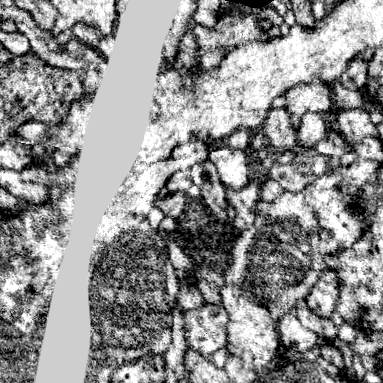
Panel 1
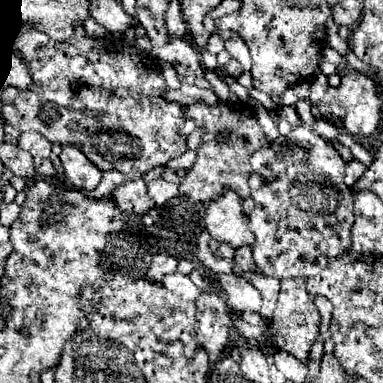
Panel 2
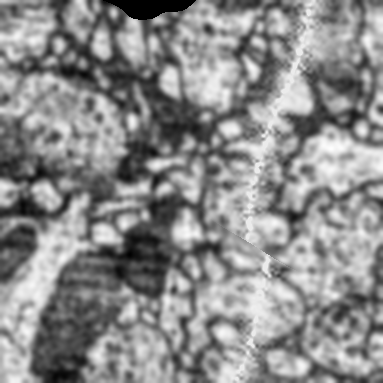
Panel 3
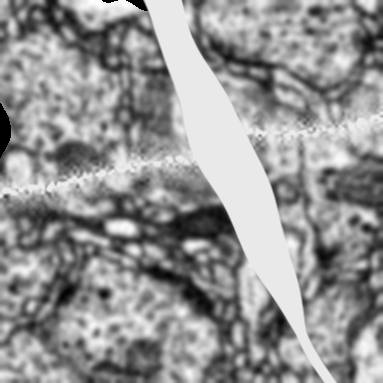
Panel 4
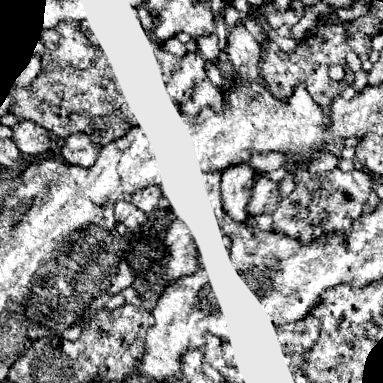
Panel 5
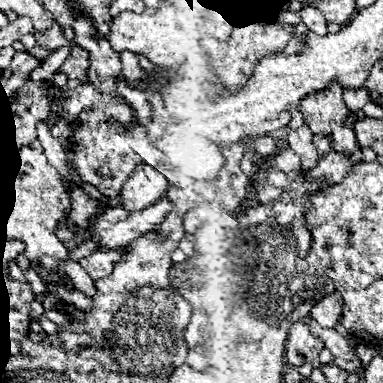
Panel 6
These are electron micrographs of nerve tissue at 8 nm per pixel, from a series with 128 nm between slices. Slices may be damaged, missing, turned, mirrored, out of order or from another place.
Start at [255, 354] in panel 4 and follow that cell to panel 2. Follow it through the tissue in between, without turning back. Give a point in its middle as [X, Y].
[227, 222]

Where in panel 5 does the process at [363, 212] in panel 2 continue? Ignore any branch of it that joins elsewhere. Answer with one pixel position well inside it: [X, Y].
[369, 341]

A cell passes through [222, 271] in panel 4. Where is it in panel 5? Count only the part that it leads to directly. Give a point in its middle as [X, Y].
[213, 354]

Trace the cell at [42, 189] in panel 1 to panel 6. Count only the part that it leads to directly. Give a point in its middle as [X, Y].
[114, 228]

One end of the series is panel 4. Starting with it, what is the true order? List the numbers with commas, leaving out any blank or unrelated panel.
4, 2, 3, 5, 1, 6

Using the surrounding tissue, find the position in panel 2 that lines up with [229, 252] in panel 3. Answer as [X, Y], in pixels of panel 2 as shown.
[265, 223]

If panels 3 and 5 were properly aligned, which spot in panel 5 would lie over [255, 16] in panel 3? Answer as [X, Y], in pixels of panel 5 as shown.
[370, 51]

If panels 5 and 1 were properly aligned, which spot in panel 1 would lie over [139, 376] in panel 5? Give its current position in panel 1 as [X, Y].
[235, 365]

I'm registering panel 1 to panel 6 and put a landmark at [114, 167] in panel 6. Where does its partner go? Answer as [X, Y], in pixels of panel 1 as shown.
[21, 112]

